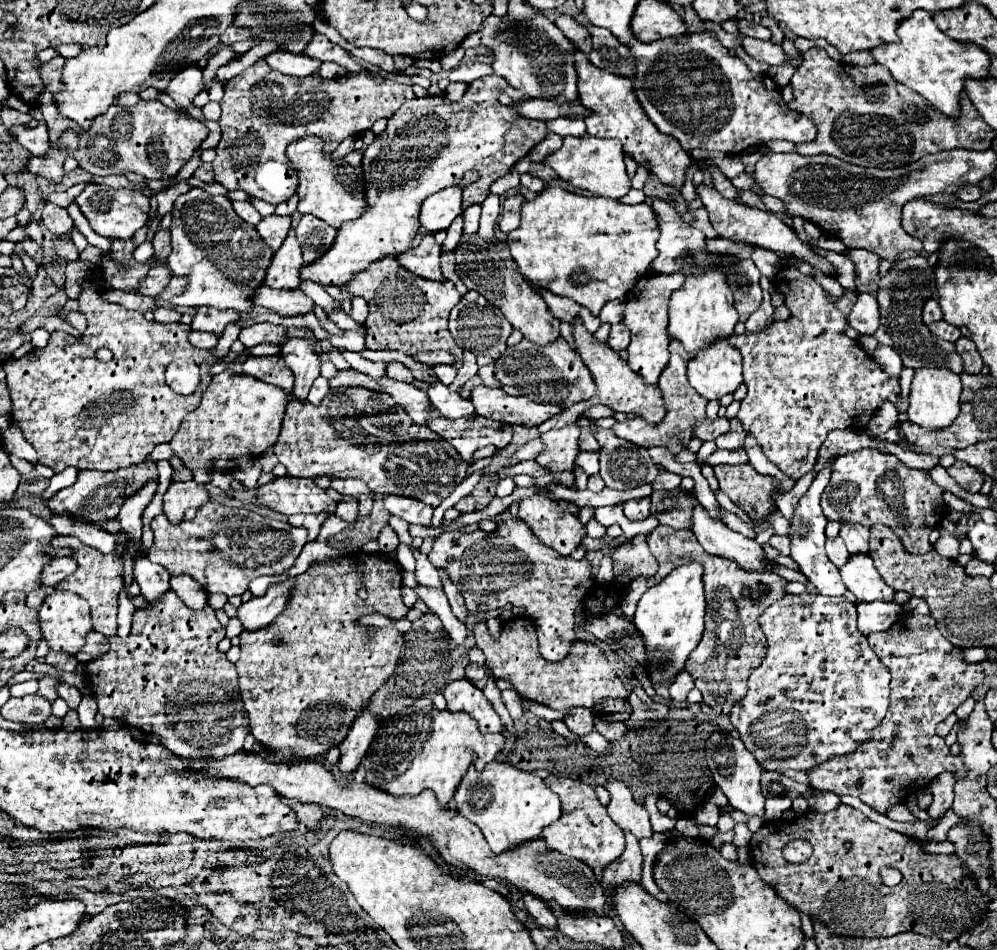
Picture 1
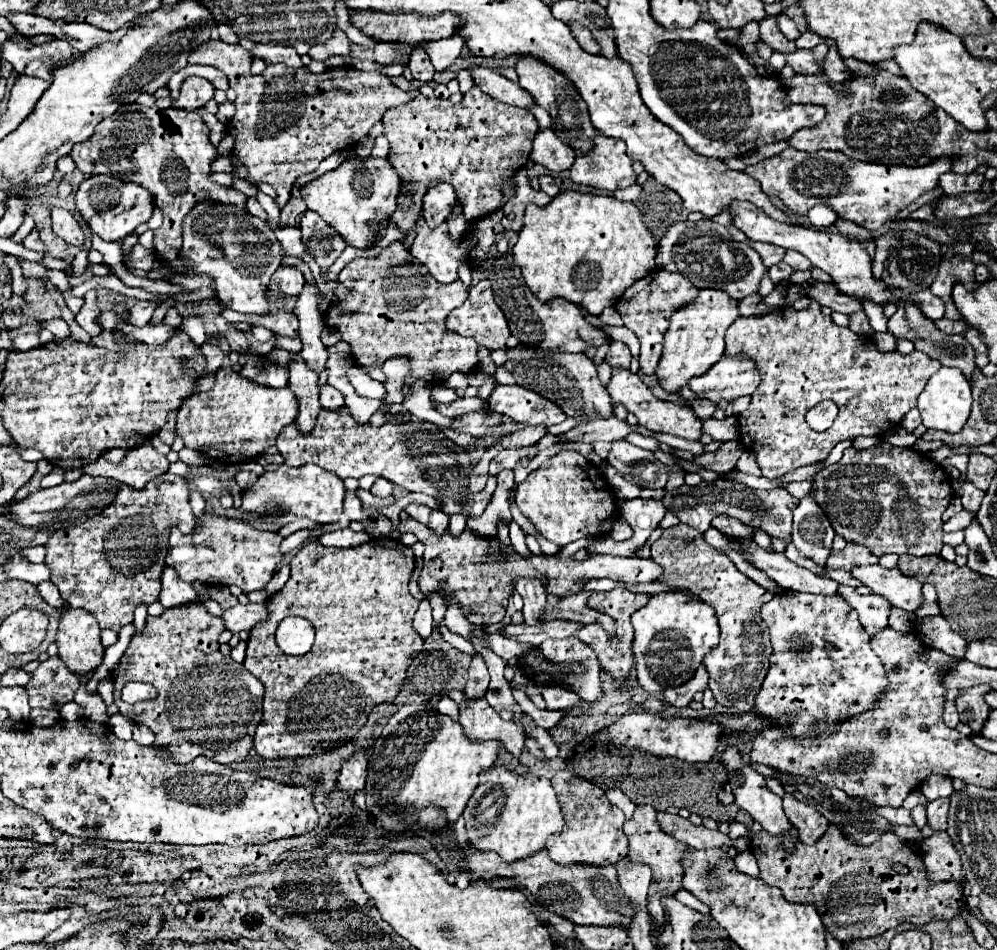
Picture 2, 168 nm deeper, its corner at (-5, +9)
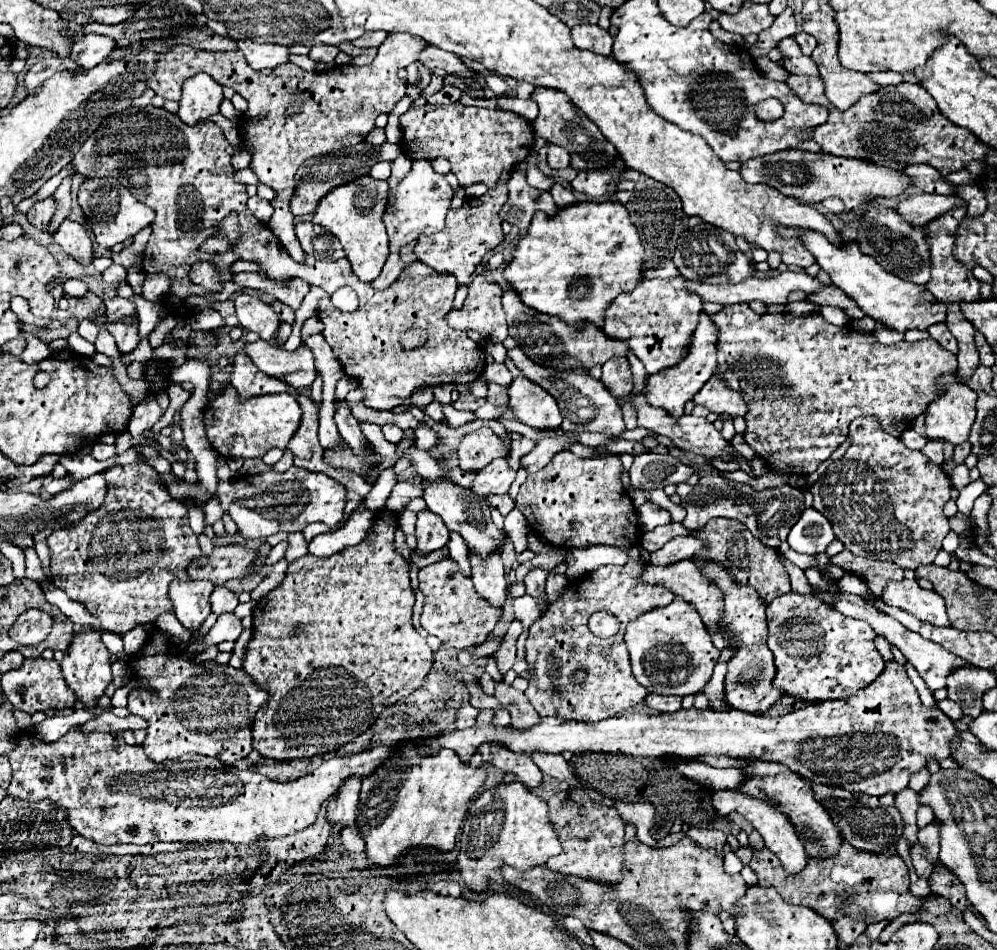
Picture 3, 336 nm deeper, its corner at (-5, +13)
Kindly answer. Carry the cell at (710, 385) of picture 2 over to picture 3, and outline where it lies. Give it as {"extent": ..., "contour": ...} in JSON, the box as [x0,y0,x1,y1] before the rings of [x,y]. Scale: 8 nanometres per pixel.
{"extent":[693,376,747,420],"contour":[[[713,376],[695,394],[693,402],[705,406],[709,412],[715,412],[719,416],[727,416],[731,420],[747,414],[747,406],[743,402],[743,398],[739,398],[739,394],[735,394],[733,390],[727,390],[727,386],[723,386],[723,382],[719,382],[717,376]]]}

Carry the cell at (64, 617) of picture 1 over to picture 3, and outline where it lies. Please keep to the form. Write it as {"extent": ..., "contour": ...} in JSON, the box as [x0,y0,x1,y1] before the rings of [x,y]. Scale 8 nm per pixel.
{"extent":[61,628,111,708],"contour":[[[85,628],[85,632],[75,634],[75,642],[67,648],[63,664],[61,664],[65,682],[75,692],[77,700],[83,704],[83,708],[97,708],[97,700],[105,694],[105,688],[111,684],[111,654],[101,642],[101,634],[97,630]]]}

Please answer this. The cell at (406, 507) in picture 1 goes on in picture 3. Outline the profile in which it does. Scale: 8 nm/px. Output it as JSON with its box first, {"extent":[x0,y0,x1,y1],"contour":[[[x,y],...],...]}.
{"extent":[417,510,450,556],"contour":[[[431,510],[417,514],[417,548],[419,556],[427,556],[434,550],[443,548],[449,542],[450,532],[443,526],[443,520]]]}

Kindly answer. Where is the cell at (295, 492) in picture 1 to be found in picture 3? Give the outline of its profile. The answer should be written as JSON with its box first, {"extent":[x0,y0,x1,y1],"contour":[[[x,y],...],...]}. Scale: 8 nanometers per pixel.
{"extent":[157,466,347,540],"contour":[[[291,466],[287,472],[277,474],[273,470],[259,472],[253,476],[243,476],[233,482],[219,482],[215,492],[197,484],[185,482],[185,478],[173,474],[157,474],[157,482],[163,484],[173,500],[187,504],[191,500],[197,506],[205,506],[211,498],[217,498],[227,514],[231,514],[233,522],[237,524],[239,532],[247,540],[267,538],[275,532],[301,532],[311,522],[323,522],[327,526],[335,526],[343,518],[345,508],[345,494],[347,490],[325,474],[313,474],[309,470]]]}

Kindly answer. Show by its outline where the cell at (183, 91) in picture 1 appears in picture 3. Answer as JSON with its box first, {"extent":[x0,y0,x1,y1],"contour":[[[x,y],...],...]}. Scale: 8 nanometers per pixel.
{"extent":[179,74,223,126],"contour":[[[197,74],[183,84],[183,98],[179,102],[179,118],[195,126],[219,112],[223,102],[223,88],[209,74]]]}

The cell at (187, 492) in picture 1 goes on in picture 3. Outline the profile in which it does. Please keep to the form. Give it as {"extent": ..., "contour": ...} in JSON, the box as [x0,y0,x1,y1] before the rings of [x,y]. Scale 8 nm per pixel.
{"extent":[49,462,201,634],"contour":[[[137,462],[137,464],[129,464],[129,466],[113,466],[109,470],[103,472],[105,480],[107,480],[107,496],[103,500],[103,504],[93,510],[91,514],[87,514],[85,518],[81,518],[79,522],[73,522],[73,524],[67,524],[63,526],[61,530],[53,532],[49,536],[49,550],[51,550],[51,582],[61,588],[71,600],[75,602],[81,602],[93,616],[97,616],[105,628],[109,628],[109,632],[119,632],[119,634],[125,634],[129,630],[133,630],[135,626],[139,624],[145,624],[145,622],[155,622],[155,618],[159,618],[161,614],[165,612],[173,612],[173,604],[171,604],[171,598],[169,598],[169,584],[173,580],[181,580],[181,582],[187,582],[191,580],[185,570],[191,562],[195,562],[197,558],[201,558],[201,548],[199,548],[199,542],[197,542],[197,536],[193,534],[193,530],[189,528],[189,518],[187,518],[187,508],[177,502],[177,500],[171,500],[171,496],[167,494],[167,490],[163,490],[163,486],[153,480],[155,478],[155,470],[143,462]]]}

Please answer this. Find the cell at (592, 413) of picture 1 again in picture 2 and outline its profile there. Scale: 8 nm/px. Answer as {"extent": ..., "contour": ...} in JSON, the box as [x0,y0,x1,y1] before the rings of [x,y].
{"extent":[487,384,567,426],"contour":[[[497,384],[487,400],[489,410],[509,416],[515,422],[529,426],[553,426],[567,418],[567,414],[551,400],[521,388]]]}

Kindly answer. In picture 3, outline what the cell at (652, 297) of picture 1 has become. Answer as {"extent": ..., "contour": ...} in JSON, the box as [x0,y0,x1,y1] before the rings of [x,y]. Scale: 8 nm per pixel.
{"extent":[605,278,701,374],"contour":[[[645,278],[631,294],[621,294],[615,302],[605,310],[605,336],[613,340],[625,340],[635,356],[643,362],[647,374],[657,374],[667,366],[677,366],[689,346],[693,332],[699,324],[701,302],[695,294],[687,294],[683,290],[683,278]]]}

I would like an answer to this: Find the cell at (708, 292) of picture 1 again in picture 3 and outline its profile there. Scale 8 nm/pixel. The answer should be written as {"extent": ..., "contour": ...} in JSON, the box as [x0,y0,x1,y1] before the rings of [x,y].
{"extent":[643,314,717,418],"contour":[[[701,314],[701,320],[699,320],[699,326],[697,326],[697,330],[693,334],[693,344],[691,344],[691,350],[687,352],[687,358],[683,358],[683,362],[679,362],[679,366],[661,370],[661,372],[651,374],[647,378],[645,390],[643,390],[647,404],[651,404],[655,408],[663,408],[675,418],[683,416],[685,402],[689,402],[695,396],[695,392],[699,392],[703,388],[703,384],[715,372],[715,366],[717,366],[717,360],[715,360],[715,336],[717,336],[717,330],[715,330],[715,324],[711,322],[711,316]]]}

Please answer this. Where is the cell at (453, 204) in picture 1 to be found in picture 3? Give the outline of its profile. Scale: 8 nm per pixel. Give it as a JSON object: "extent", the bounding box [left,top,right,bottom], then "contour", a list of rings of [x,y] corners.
{"extent":[371,160,453,290],"contour":[[[413,160],[413,166],[411,166],[409,174],[399,182],[399,186],[395,190],[389,192],[383,224],[385,224],[387,234],[389,234],[391,256],[389,256],[381,276],[371,282],[371,286],[375,290],[389,288],[399,278],[399,274],[403,272],[405,264],[403,264],[400,256],[400,250],[403,246],[415,242],[419,238],[419,234],[429,234],[431,236],[431,234],[443,230],[445,214],[451,206],[451,200],[453,200],[453,188],[445,180],[445,176],[437,174],[431,168],[429,160]]]}

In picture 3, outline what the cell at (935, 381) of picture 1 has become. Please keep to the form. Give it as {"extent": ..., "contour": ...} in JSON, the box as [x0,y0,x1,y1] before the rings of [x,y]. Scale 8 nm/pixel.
{"extent":[925,376,977,446],"contour":[[[953,376],[947,382],[947,392],[927,408],[925,436],[929,440],[947,440],[953,446],[967,442],[977,414],[975,402],[977,394]]]}

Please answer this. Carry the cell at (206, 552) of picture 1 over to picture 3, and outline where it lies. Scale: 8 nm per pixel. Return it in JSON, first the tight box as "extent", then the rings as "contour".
{"extent":[187,544,269,586],"contour":[[[233,544],[213,548],[211,558],[201,556],[187,568],[187,574],[193,580],[209,580],[215,586],[219,586],[229,578],[241,578],[245,574],[259,572],[263,568],[267,552],[269,552],[267,544],[261,544],[257,552],[251,552],[243,546],[233,546]]]}

